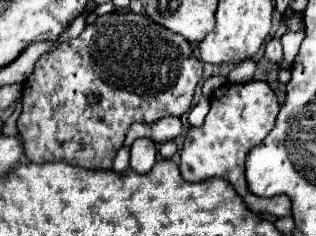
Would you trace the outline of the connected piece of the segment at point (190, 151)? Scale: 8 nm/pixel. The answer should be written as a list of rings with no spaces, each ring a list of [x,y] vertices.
[[[249,80],[245,84],[227,82],[217,88],[211,96],[211,110],[203,122],[203,126],[187,126],[185,142],[181,150],[181,174],[189,182],[201,182],[205,178],[225,178],[233,184],[237,194],[243,198],[247,208],[255,214],[273,214],[277,218],[291,214],[291,200],[287,196],[259,198],[249,192],[245,182],[245,158],[249,150],[263,142],[263,138],[273,130],[275,118],[279,114],[279,100],[269,86],[269,82]]]

